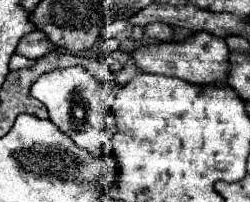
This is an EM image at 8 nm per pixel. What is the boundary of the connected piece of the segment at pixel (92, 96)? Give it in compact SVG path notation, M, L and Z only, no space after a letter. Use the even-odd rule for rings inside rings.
M72 66L64 70L52 70L48 74L42 74L34 84L30 94L40 100L48 112L50 120L66 132L78 146L90 150L94 156L100 156L102 144L108 138L106 132L106 116L112 110L112 102L122 86L114 82L100 82L94 78L84 66Z

